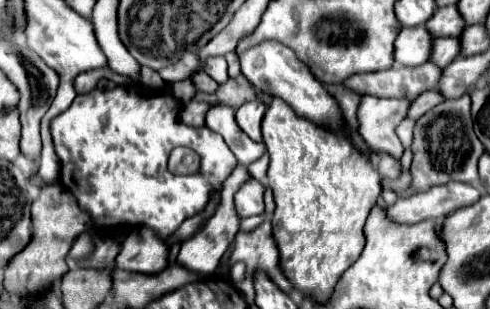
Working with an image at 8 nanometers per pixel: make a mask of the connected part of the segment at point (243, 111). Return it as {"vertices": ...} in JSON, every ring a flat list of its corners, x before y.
{"vertices":[[255,99,255,101,247,101,243,103,237,111,235,111,235,121,237,125,253,139,253,141,261,141,261,121,265,115,267,107,263,101]]}

